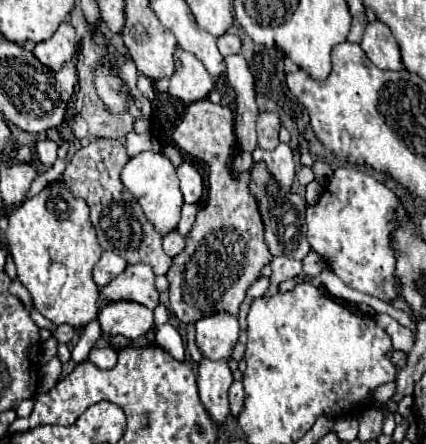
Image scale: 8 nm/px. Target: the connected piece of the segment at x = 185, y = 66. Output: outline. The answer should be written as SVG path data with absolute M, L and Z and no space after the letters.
M183 49L175 51L175 75L169 85L171 97L181 99L183 103L195 103L207 99L213 85L211 75L195 55Z

